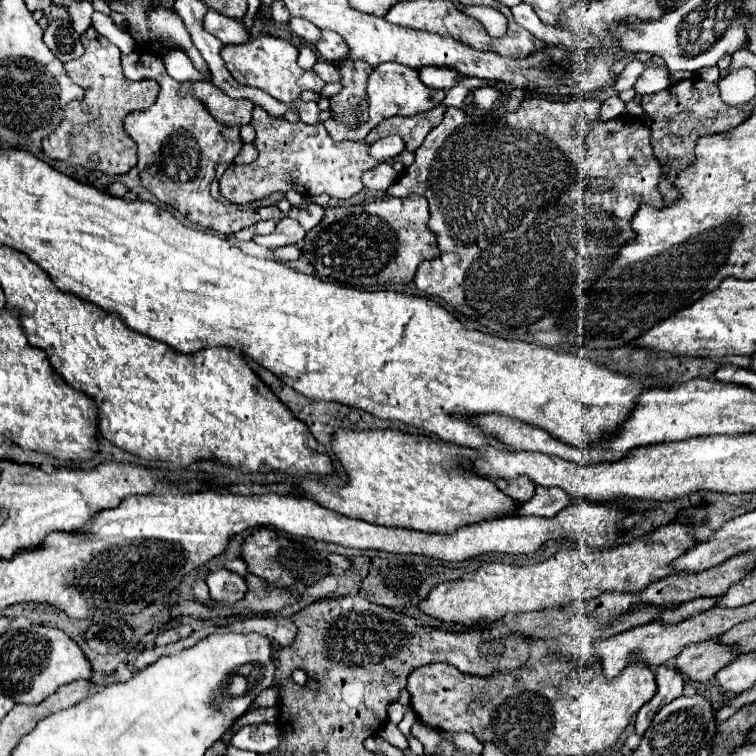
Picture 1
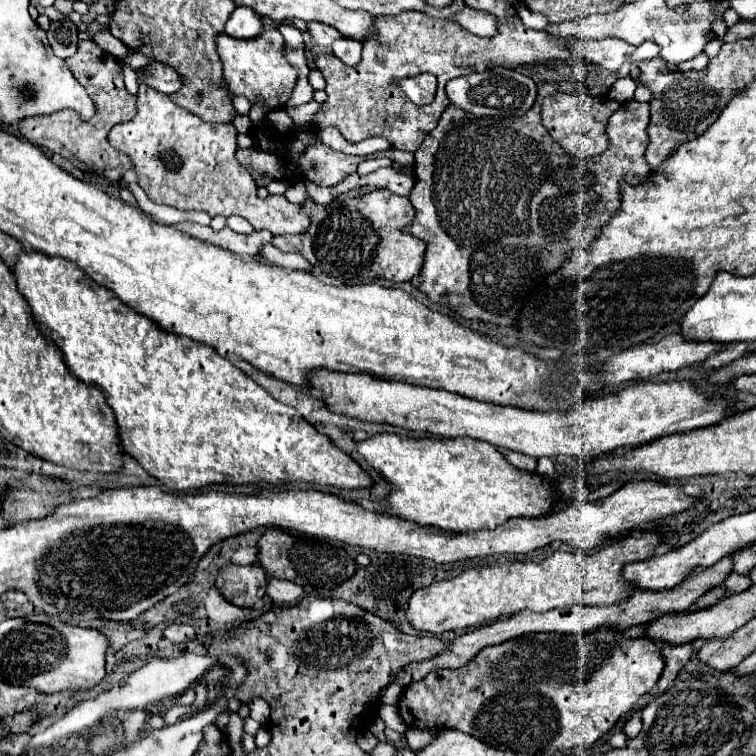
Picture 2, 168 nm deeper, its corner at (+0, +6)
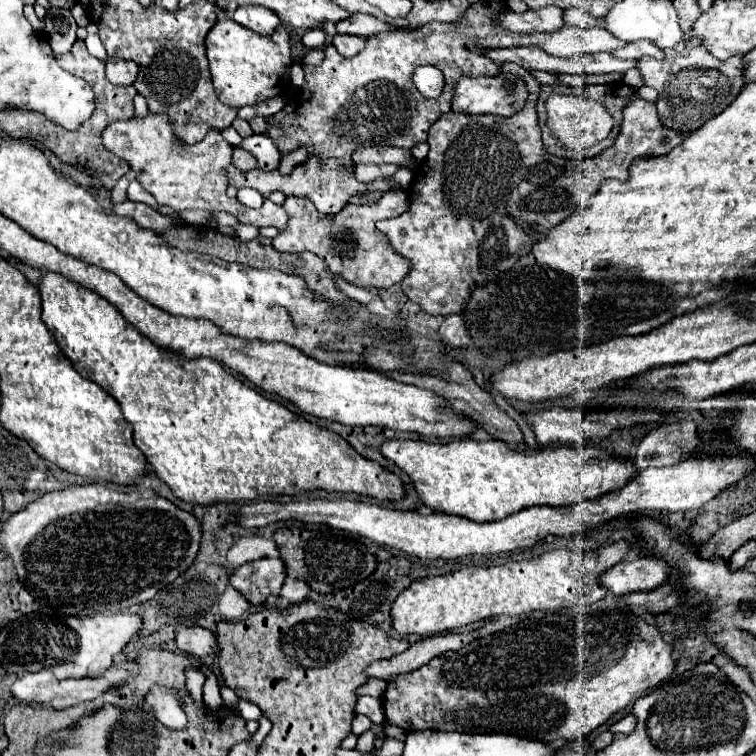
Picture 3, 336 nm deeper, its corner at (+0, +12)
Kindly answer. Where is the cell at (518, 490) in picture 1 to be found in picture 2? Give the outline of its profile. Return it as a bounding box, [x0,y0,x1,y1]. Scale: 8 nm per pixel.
[504,450,536,474]

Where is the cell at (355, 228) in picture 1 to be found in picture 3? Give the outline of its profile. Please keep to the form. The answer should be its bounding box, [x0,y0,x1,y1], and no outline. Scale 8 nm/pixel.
[272,192,410,288]

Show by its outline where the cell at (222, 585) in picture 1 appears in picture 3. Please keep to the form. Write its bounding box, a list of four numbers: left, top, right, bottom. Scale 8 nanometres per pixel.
[232,558,286,606]

